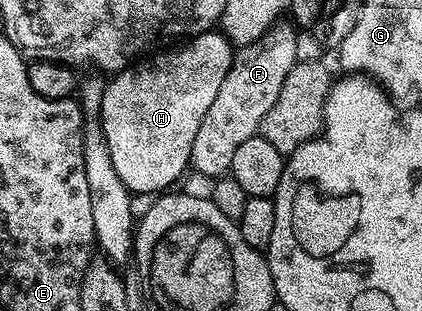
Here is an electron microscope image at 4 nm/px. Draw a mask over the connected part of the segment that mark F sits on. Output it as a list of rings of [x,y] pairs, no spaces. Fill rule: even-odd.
[[[279,21],[273,27],[269,27],[255,43],[235,50],[234,60],[228,69],[228,77],[224,77],[216,93],[216,101],[212,101],[208,113],[204,113],[204,121],[200,121],[200,129],[196,132],[196,141],[192,141],[190,167],[193,170],[207,175],[210,181],[229,172],[232,153],[236,153],[236,148],[244,145],[244,141],[259,134],[264,113],[272,109],[276,96],[284,86],[284,77],[292,73],[295,63],[298,62],[296,57],[298,37],[299,32],[289,22]]]

